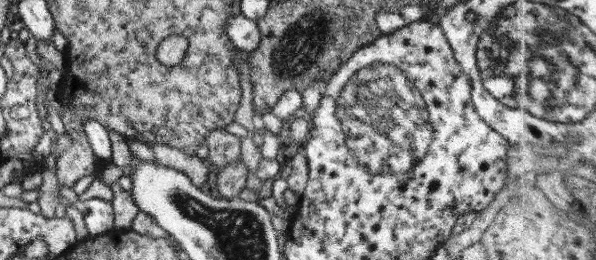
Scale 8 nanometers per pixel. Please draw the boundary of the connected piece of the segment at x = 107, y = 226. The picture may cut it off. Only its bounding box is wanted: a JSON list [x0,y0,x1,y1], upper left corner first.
[73,198,115,237]

